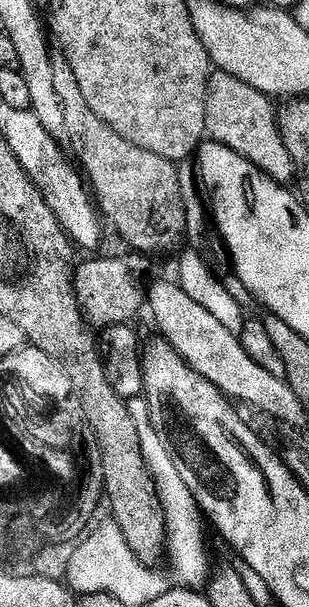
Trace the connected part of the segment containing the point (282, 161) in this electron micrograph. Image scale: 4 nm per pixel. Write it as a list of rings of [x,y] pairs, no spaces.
[[[219,70],[213,71],[206,80],[206,95],[204,96],[204,128],[209,132],[211,139],[218,144],[226,145],[234,150],[242,158],[246,158],[256,168],[259,168],[265,176],[276,182],[284,182],[288,175],[293,175],[292,159],[286,150],[284,140],[280,136],[280,125],[277,113],[272,112],[273,101],[267,95],[252,89],[244,81],[232,77],[228,73]]]

